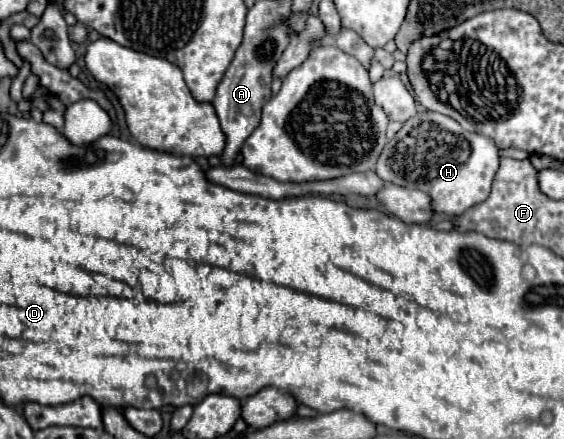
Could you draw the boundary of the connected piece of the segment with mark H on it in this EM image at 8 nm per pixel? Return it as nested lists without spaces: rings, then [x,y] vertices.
[[[433,111],[417,113],[415,117],[405,121],[403,129],[385,145],[385,153],[381,153],[377,161],[377,175],[383,181],[429,193],[433,199],[433,209],[437,213],[447,213],[447,215],[461,215],[469,207],[485,201],[491,193],[491,183],[493,183],[497,169],[499,169],[499,147],[495,145],[491,137],[465,131],[451,117],[433,113]]]

